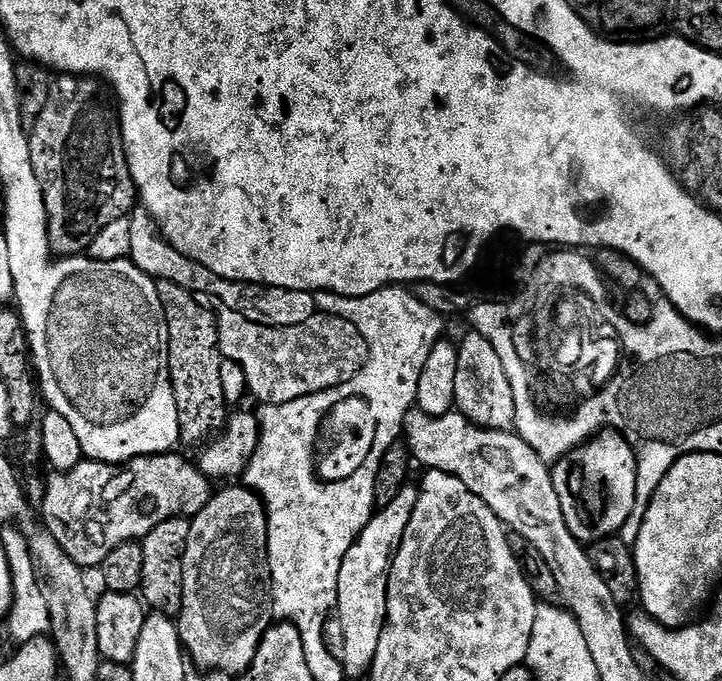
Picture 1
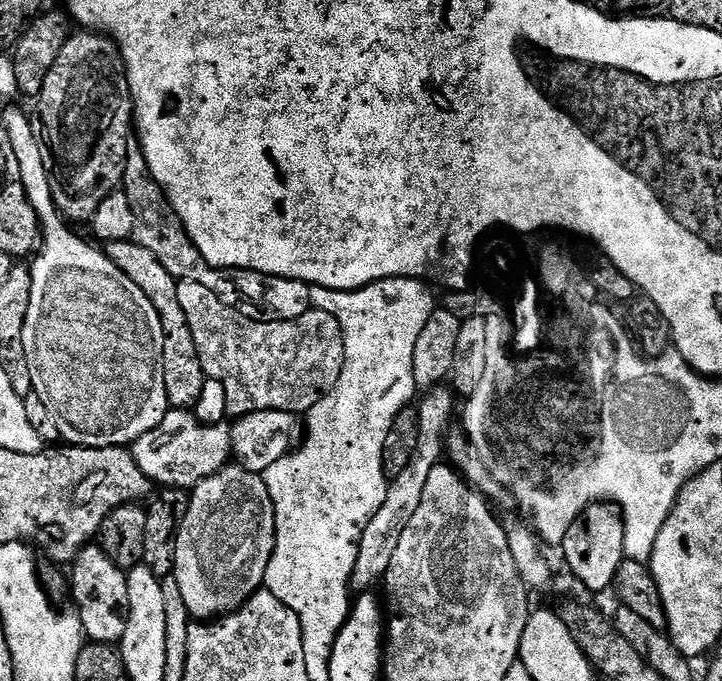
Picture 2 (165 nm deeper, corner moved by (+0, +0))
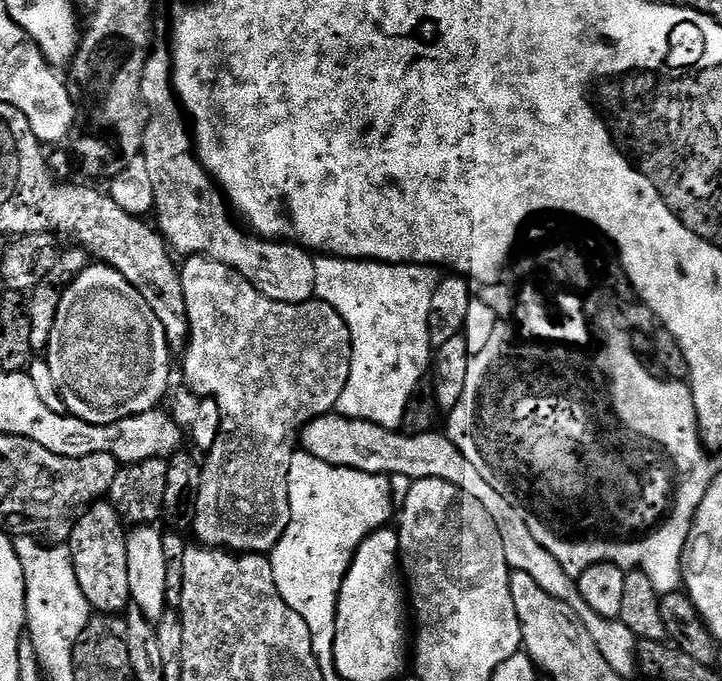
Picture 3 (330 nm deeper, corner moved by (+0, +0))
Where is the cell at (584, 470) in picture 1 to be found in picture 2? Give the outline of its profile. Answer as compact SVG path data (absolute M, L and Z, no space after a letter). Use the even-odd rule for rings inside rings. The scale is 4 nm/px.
M597 502L588 507L570 526L562 545L564 560L576 580L592 592L604 592L613 587L618 566L625 560L624 517L611 502Z

